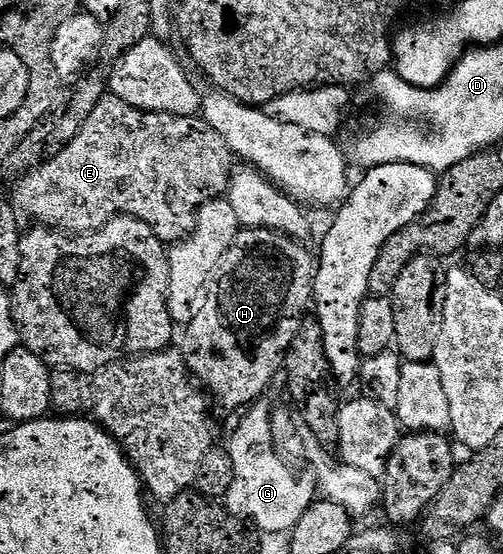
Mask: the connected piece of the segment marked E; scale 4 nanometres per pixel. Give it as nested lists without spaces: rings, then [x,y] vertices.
[[[107,94],[89,113],[87,124],[76,138],[52,155],[49,158],[52,160],[33,169],[19,184],[20,202],[31,204],[40,225],[70,234],[91,233],[103,229],[112,217],[120,215],[134,216],[156,230],[172,228],[179,232],[187,223],[192,223],[200,208],[211,200],[228,195],[233,175],[233,149],[213,126],[198,115],[147,112],[114,94]]]

